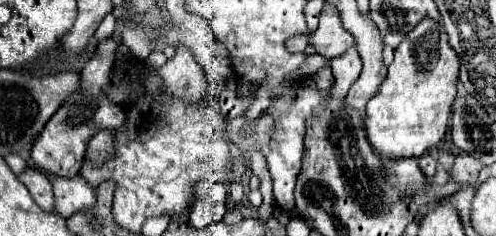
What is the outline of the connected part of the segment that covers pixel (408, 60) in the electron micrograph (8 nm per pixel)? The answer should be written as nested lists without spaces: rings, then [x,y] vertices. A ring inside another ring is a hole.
[[[423,20],[417,28],[415,28],[415,32],[413,34],[409,34],[397,48],[395,48],[395,58],[393,58],[393,62],[387,66],[387,76],[385,76],[385,80],[381,82],[381,86],[379,86],[379,90],[377,90],[377,94],[367,102],[367,116],[365,116],[365,130],[367,130],[367,138],[369,138],[369,142],[371,142],[371,146],[375,148],[375,152],[379,154],[379,156],[383,156],[385,160],[399,160],[399,158],[419,158],[421,154],[425,154],[427,152],[427,148],[429,146],[435,146],[437,142],[441,142],[443,140],[443,136],[445,136],[445,130],[447,130],[447,120],[449,120],[449,112],[451,112],[451,106],[453,106],[453,100],[455,100],[455,94],[457,94],[457,90],[455,90],[455,84],[457,84],[457,78],[459,78],[459,58],[457,58],[457,54],[453,52],[453,48],[449,46],[449,36],[447,36],[447,32],[445,32],[445,28],[439,24],[439,22],[435,22],[435,20]],[[419,32],[419,36],[423,36],[423,34],[431,34],[433,38],[437,38],[437,60],[433,62],[433,66],[431,66],[431,70],[421,70],[417,64],[415,64],[415,54],[413,54],[413,50],[417,48],[415,46],[415,38],[413,38],[413,34],[417,34]]]

